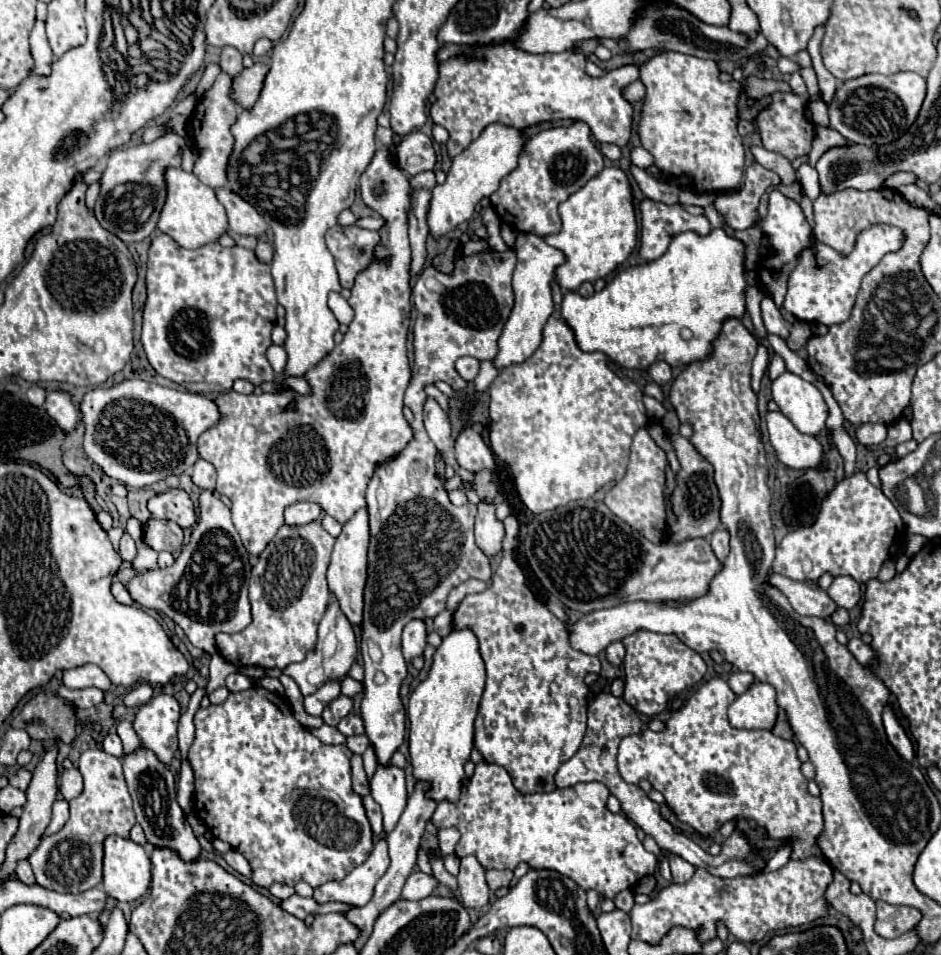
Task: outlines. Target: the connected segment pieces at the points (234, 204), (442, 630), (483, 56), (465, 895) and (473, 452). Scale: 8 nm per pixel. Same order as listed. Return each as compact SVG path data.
M218 188L216 196L218 196L220 204L226 208L228 228L234 230L236 234L258 238L268 230L264 218L256 212L256 208L252 204L248 204L246 200L242 200L240 196L236 196L234 192L230 192L226 188Z
M444 610L442 614L438 614L438 616L434 618L434 630L436 630L442 638L452 632L452 612L450 612L450 610Z
M512 42L472 48L474 56L454 56L440 62L440 78L434 90L438 100L430 108L432 120L450 132L450 158L468 148L482 130L494 122L524 130L532 124L568 118L586 122L598 142L628 144L632 106L622 98L620 88L638 80L636 66L622 66L604 78L590 78L584 70L584 54L572 50L560 54L530 54Z
M466 856L460 860L460 874L458 874L458 892L462 904L466 908L482 908L488 904L490 888L484 878L484 868L474 856Z
M466 428L456 438L456 460L462 468L470 472L478 472L482 468L494 468L494 456L488 444L472 428Z

